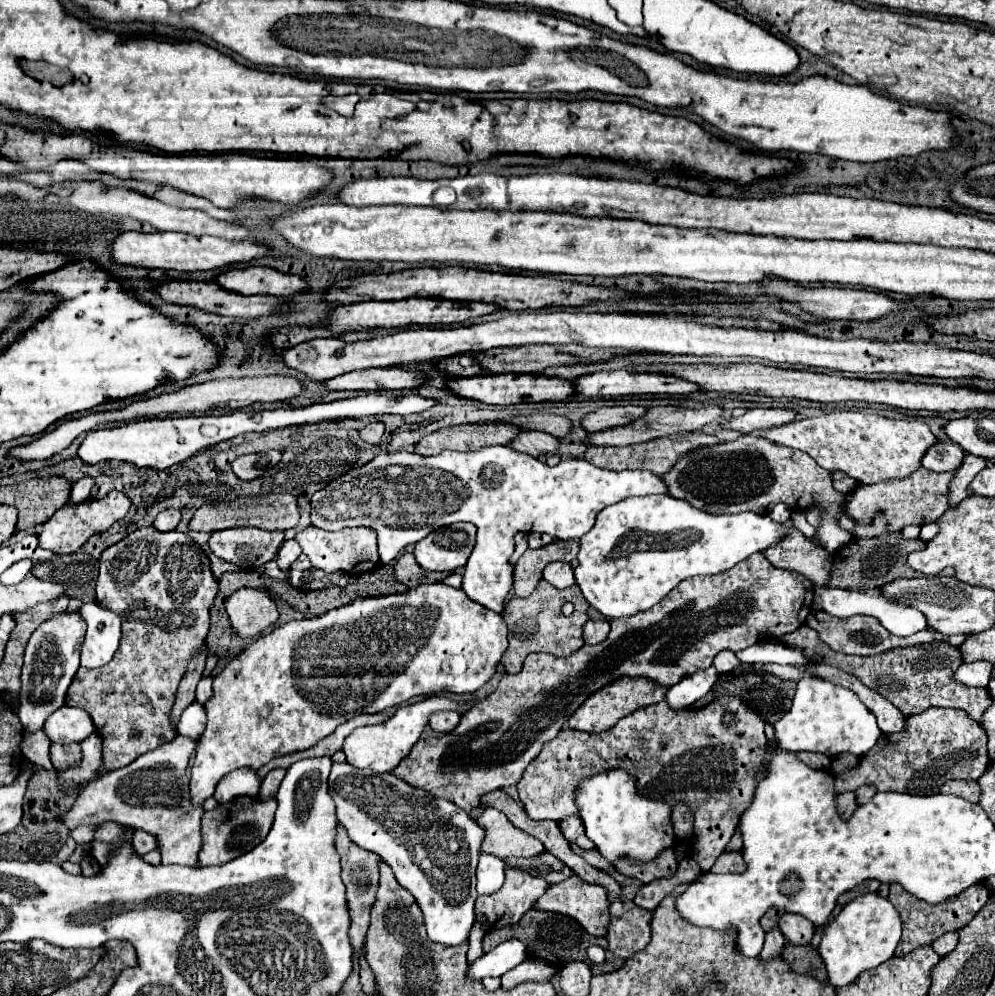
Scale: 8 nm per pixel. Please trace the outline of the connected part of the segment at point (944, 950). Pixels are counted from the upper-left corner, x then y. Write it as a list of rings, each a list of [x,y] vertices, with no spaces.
[[[955,931],[955,933],[945,933],[945,935],[941,935],[937,941],[933,941],[933,949],[941,955],[941,957],[945,957],[949,951],[953,951],[955,947],[957,947],[957,941],[959,941],[959,933]]]

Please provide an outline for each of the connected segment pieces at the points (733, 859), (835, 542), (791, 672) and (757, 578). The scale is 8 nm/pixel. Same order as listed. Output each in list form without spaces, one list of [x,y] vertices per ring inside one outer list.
[[[721,853],[715,865],[711,867],[711,873],[743,873],[745,861],[741,853]]]
[[[823,507],[821,527],[817,529],[817,535],[819,535],[821,543],[823,543],[823,547],[825,547],[827,551],[831,551],[831,553],[837,551],[837,549],[841,549],[843,545],[847,545],[847,543],[853,539],[851,533],[843,531],[843,529],[837,525],[837,519],[839,519],[841,513],[843,513],[841,509]]]
[[[769,663],[769,665],[765,665],[765,669],[769,673],[773,673],[773,675],[777,675],[777,677],[781,677],[781,679],[791,679],[791,681],[797,681],[803,675],[801,669],[795,669],[791,665],[775,665],[775,663]]]
[[[763,553],[747,557],[725,573],[681,581],[681,585],[677,585],[677,589],[673,589],[673,593],[669,593],[669,597],[659,601],[655,607],[631,617],[611,619],[611,631],[603,643],[583,645],[569,657],[555,657],[547,653],[527,655],[523,669],[517,675],[503,675],[499,687],[489,697],[461,715],[461,721],[453,733],[435,739],[419,739],[411,753],[393,769],[393,773],[409,785],[425,789],[435,797],[449,799],[467,813],[473,813],[479,807],[481,795],[515,785],[525,767],[539,755],[541,747],[557,737],[565,721],[597,689],[617,681],[617,677],[645,677],[669,689],[699,669],[707,669],[713,663],[713,657],[723,649],[741,651],[757,641],[781,639],[785,633],[795,631],[805,623],[811,603],[813,583],[807,577],[801,577],[801,573],[775,569]]]

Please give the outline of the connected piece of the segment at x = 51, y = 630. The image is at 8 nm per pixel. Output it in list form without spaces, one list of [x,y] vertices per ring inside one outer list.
[[[65,611],[49,617],[33,631],[27,649],[21,675],[21,695],[17,715],[21,719],[25,733],[35,733],[43,729],[47,717],[65,705],[67,687],[73,681],[75,671],[79,669],[79,649],[85,637],[85,621],[79,611]]]

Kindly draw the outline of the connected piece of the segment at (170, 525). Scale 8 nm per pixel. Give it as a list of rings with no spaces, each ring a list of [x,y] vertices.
[[[165,509],[159,513],[159,517],[155,519],[153,527],[159,531],[173,531],[181,521],[181,511],[179,509]]]

